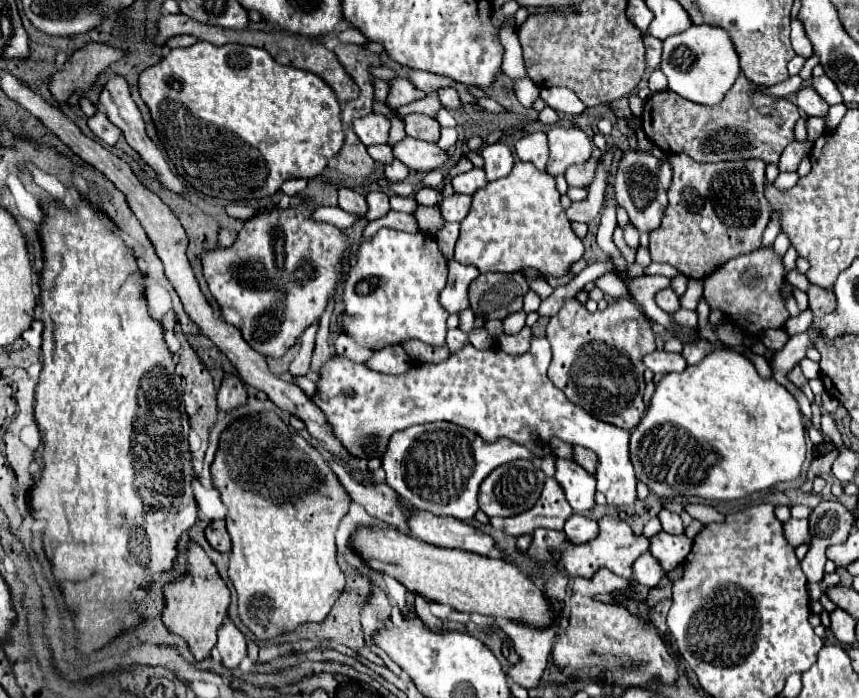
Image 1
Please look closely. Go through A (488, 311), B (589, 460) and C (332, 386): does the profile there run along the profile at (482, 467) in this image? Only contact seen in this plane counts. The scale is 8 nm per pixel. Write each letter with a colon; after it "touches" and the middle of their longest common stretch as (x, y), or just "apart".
A: apart
B: apart
C: touches (456, 424)

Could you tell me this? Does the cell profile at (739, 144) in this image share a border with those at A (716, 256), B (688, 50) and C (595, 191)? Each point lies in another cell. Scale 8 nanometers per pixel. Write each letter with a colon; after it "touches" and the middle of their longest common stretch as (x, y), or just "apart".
A: touches (716, 162)
B: touches (699, 102)
C: apart

